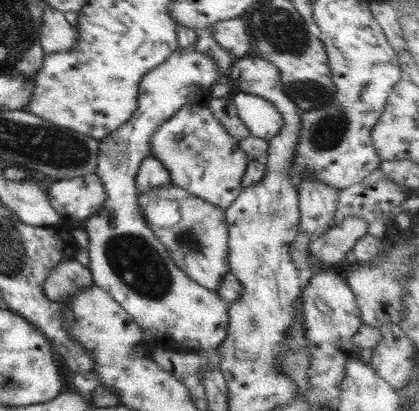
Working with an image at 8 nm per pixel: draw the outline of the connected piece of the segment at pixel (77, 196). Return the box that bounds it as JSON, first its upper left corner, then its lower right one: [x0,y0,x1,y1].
[46,174,107,219]

